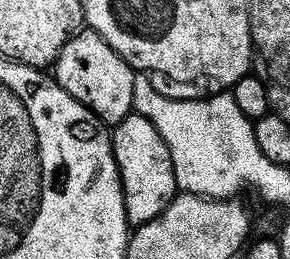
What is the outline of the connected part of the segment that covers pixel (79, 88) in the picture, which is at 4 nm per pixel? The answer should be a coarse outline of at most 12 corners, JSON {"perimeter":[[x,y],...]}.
{"perimeter":[[90,30],[73,33],[53,79],[104,125],[133,112],[130,68]]}

